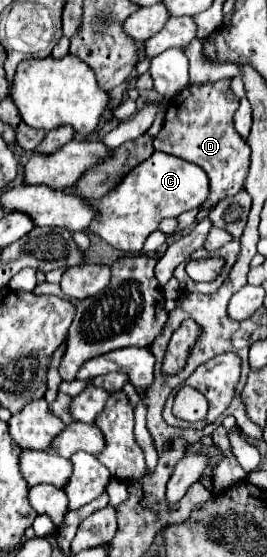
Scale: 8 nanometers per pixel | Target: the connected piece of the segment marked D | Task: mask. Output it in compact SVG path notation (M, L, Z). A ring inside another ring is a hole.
M222 79L208 85L188 85L180 91L166 109L162 131L154 139L154 149L174 157L182 157L202 167L212 181L210 195L200 209L210 209L226 197L234 197L244 189L244 181L250 165L250 147L234 131L232 115L238 109L238 97L230 91L230 79Z

